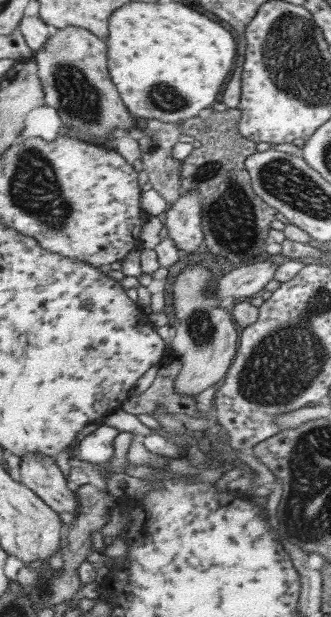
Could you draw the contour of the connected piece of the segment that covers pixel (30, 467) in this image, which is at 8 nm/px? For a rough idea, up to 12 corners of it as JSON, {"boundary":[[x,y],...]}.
{"boundary":[[23,455],[21,483],[54,511],[78,516],[78,497],[54,456]]}

